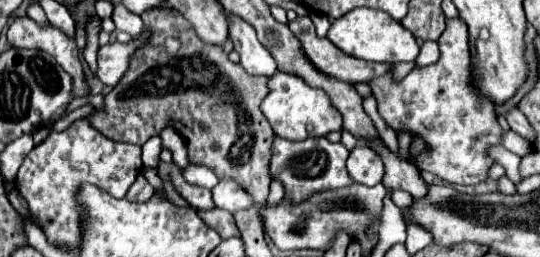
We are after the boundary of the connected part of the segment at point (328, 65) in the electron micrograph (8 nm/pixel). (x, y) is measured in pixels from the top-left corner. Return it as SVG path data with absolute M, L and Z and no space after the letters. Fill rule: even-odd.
M298 16L294 22L288 22L288 26L294 32L294 36L300 40L304 56L322 74L328 74L342 82L356 84L356 82L370 82L370 74L380 76L390 70L390 66L384 64L352 58L340 52L328 38L318 38L310 16Z

